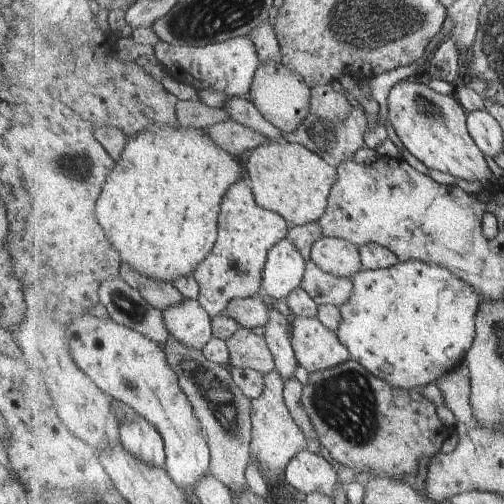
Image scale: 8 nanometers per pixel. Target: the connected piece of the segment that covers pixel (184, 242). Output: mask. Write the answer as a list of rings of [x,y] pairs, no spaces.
[[[179,122],[176,125],[151,123],[150,128],[131,137],[128,140],[126,149],[123,151],[121,160],[116,164],[113,171],[107,177],[107,188],[103,188],[103,196],[99,198],[97,204],[97,212],[99,212],[99,222],[103,224],[106,235],[110,238],[120,252],[121,262],[130,264],[130,267],[135,268],[136,271],[149,275],[151,278],[165,281],[166,283],[174,283],[179,277],[187,276],[193,273],[207,257],[210,252],[214,250],[215,243],[218,239],[218,222],[220,212],[222,211],[222,200],[227,194],[227,191],[243,179],[243,172],[247,172],[247,168],[243,168],[239,164],[237,156],[227,152],[221,148],[210,136],[209,130],[195,127],[186,127]]]

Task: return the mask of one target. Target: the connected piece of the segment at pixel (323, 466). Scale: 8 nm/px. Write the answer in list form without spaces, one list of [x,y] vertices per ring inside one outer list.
[[[308,448],[299,451],[287,465],[284,480],[291,488],[296,491],[303,492],[308,495],[313,491],[323,491],[330,497],[335,494],[335,488],[337,488],[337,482],[339,482],[339,476],[337,476],[337,466],[328,458],[327,455],[321,456],[311,452]]]

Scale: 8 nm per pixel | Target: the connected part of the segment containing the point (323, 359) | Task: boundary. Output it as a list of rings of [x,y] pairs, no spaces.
[[[294,316],[291,334],[298,362],[308,373],[351,360],[338,333],[329,330],[317,317]]]

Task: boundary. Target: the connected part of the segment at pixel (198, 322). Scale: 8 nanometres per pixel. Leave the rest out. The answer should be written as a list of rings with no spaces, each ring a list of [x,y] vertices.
[[[185,299],[162,311],[170,334],[184,345],[202,350],[213,338],[212,316],[198,299]]]

